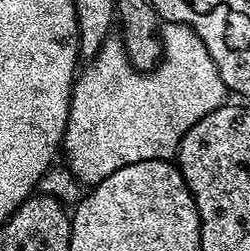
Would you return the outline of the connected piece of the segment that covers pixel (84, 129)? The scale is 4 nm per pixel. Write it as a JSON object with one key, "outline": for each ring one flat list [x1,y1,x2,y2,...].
{"outline":[[167,22,159,30,162,56,160,66,149,73,140,73,136,65,128,59,121,38,109,35,102,47,90,60,88,65,79,70,72,86,72,98,68,104,68,122,64,128,62,142,63,156,68,156,66,168,76,176,81,186,97,185,102,179,114,175,114,171,122,171,122,167,130,167,130,163,143,161,172,161,175,158,180,141,210,111,219,109,226,101,226,90,218,75,218,67,214,67,214,59,210,59,210,51,189,25]]}

